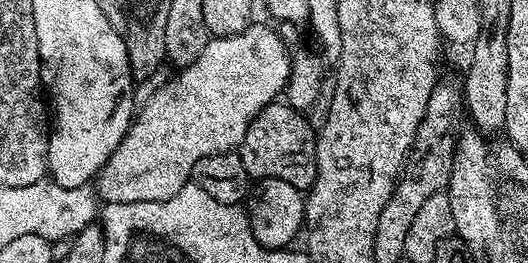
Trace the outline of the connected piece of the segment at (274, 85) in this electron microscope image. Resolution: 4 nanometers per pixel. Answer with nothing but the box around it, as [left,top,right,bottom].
[94,24,293,203]

